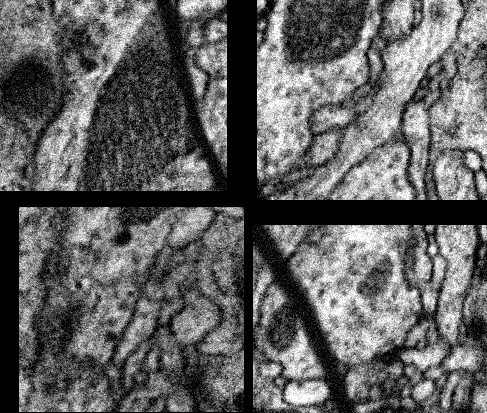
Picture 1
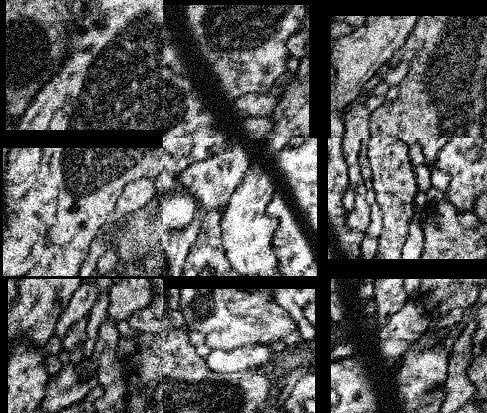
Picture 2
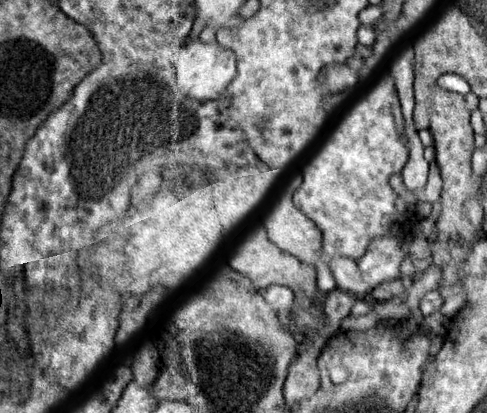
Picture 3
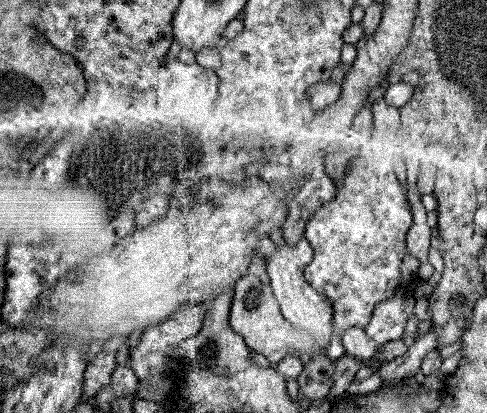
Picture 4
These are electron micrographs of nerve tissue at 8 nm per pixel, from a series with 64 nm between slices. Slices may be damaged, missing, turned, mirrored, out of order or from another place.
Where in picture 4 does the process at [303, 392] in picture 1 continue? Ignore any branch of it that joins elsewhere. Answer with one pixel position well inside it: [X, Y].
[291, 366]

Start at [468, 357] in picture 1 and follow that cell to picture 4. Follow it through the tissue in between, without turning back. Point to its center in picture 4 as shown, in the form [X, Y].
[486, 308]

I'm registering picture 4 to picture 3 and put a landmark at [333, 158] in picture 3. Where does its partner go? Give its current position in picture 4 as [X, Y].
[341, 230]

